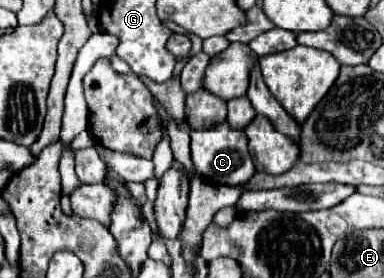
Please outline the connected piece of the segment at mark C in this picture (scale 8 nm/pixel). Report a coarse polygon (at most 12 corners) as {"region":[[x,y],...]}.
{"region":[[227,122],[191,130],[195,172],[239,186],[255,174],[245,134]]}

